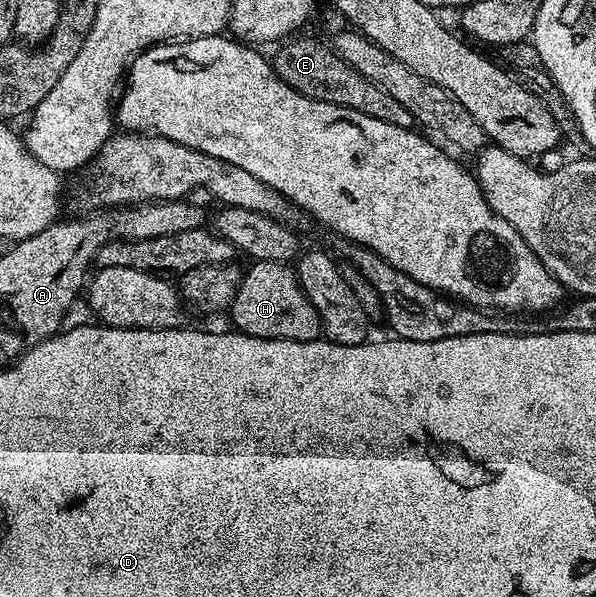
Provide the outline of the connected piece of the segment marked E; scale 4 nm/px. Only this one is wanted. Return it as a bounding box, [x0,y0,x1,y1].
[271,37,414,128]

